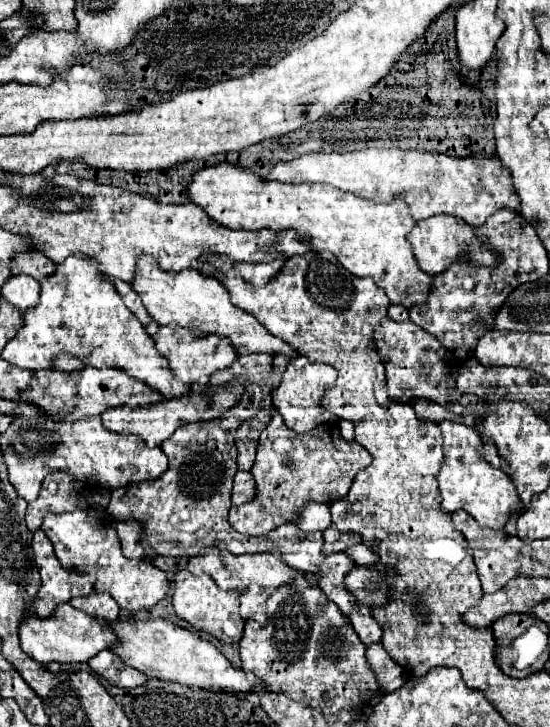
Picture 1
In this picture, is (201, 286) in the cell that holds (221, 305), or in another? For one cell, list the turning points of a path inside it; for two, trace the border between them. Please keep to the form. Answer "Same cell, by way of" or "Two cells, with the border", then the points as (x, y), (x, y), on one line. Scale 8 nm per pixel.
Same cell, by way of (207, 300)

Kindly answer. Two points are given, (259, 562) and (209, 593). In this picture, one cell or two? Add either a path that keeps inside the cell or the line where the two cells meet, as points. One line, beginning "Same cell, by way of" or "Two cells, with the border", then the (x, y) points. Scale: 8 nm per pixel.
Two cells, with the border (187, 569), (197, 576), (210, 576), (216, 582), (216, 585), (218, 585), (220, 589), (239, 590), (239, 612), (245, 620)

